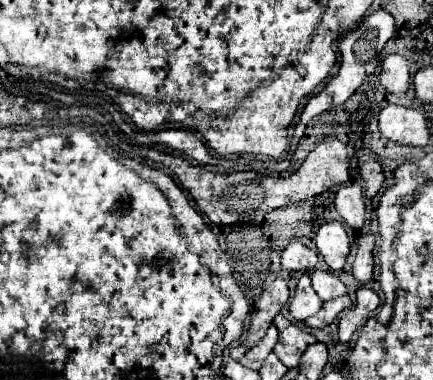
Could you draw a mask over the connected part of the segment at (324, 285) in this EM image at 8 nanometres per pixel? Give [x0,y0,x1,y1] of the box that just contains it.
[310,270,346,302]

